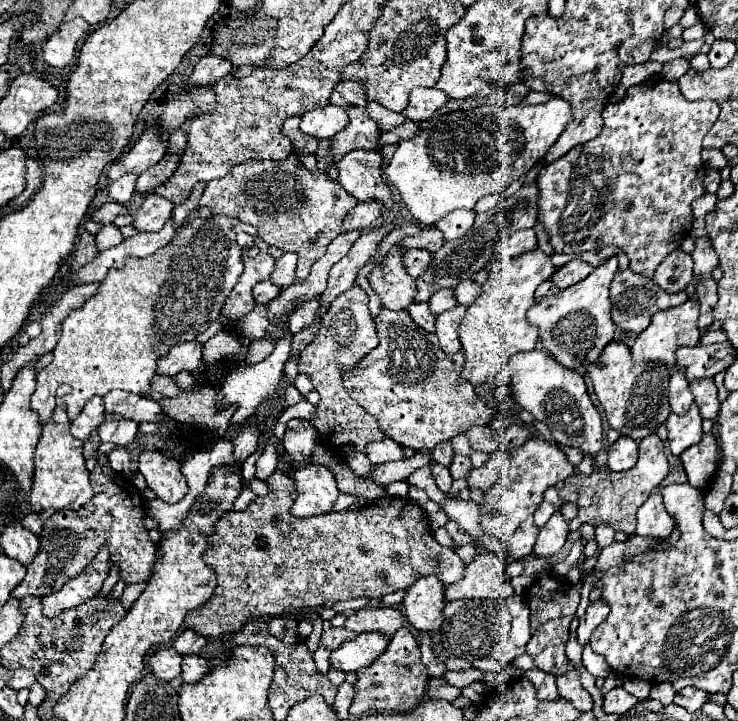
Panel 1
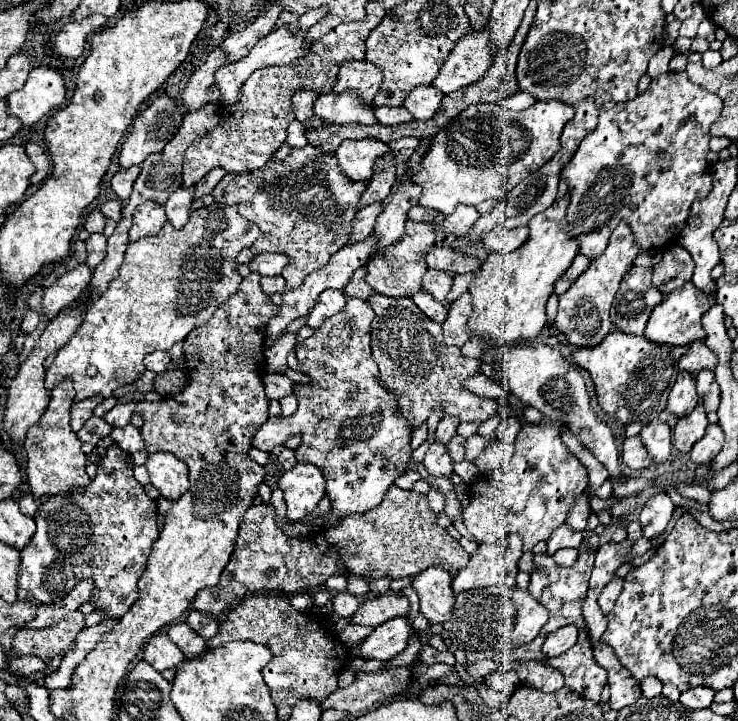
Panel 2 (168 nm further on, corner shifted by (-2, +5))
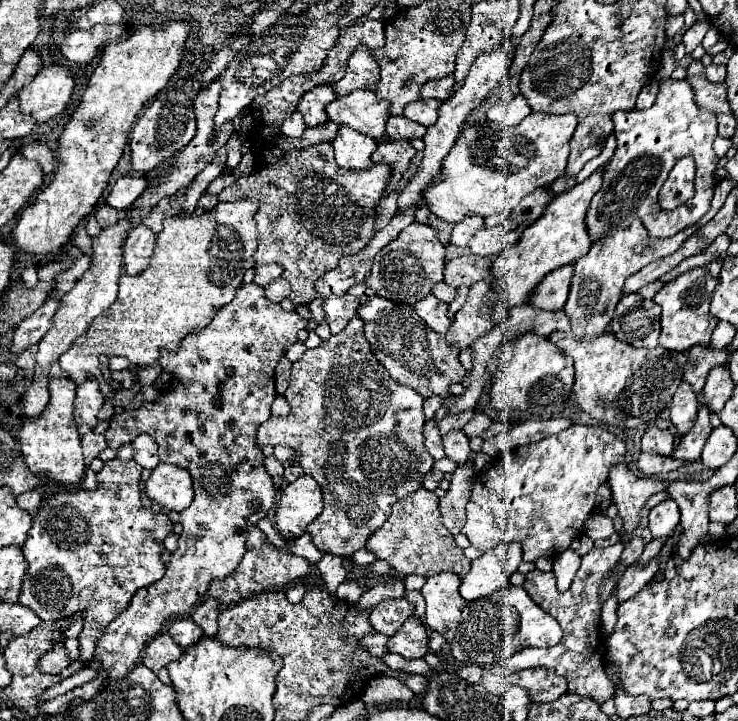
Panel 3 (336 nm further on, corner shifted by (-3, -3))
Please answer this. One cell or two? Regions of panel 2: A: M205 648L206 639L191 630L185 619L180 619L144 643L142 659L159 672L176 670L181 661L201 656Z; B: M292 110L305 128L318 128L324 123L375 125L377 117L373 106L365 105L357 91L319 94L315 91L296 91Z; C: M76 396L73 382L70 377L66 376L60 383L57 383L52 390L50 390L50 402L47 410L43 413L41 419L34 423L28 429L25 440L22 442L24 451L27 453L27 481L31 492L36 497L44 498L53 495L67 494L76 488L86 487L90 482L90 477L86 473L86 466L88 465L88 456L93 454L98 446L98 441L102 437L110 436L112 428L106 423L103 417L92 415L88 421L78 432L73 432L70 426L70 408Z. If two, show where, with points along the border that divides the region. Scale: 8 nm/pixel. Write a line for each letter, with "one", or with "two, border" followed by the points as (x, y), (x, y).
A: two, border (165, 630), (168, 638), (185, 657)
B: two, border (319, 94), (313, 103), (313, 111), (324, 122)
C: two, border (76, 432), (76, 436), (80, 440), (81, 450), (87, 456)

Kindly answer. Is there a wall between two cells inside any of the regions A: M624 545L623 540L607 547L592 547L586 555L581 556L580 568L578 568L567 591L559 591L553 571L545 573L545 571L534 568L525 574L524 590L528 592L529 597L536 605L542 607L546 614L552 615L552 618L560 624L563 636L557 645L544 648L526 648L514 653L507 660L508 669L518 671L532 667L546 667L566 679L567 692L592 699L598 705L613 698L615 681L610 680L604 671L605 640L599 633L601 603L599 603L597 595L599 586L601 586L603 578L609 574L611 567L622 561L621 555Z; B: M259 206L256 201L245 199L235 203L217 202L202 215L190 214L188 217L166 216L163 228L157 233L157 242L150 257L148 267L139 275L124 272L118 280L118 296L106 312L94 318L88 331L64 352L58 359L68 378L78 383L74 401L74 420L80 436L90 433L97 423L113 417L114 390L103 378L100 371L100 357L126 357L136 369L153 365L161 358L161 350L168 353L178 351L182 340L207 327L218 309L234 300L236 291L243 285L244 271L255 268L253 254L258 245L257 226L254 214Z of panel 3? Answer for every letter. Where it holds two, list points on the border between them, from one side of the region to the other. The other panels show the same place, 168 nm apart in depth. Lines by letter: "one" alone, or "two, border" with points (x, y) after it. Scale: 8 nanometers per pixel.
A: one
B: two, border (79, 381), (89, 376), (97, 381), (103, 397), (96, 416), (99, 420)

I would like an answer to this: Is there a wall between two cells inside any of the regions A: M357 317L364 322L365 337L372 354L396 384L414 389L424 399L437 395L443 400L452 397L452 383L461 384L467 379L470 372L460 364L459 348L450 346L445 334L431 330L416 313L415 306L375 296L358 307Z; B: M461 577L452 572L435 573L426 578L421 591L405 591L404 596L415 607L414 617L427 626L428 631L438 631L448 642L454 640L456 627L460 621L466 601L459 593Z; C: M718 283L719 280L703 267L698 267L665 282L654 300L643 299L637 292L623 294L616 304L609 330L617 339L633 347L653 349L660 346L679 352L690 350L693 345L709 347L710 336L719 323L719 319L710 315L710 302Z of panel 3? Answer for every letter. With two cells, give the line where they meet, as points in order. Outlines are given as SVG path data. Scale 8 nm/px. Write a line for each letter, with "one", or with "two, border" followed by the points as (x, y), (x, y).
A: one
B: two, border (421, 591), (421, 597), (424, 601), (424, 622)
C: two, border (652, 300), (660, 308), (659, 345)

